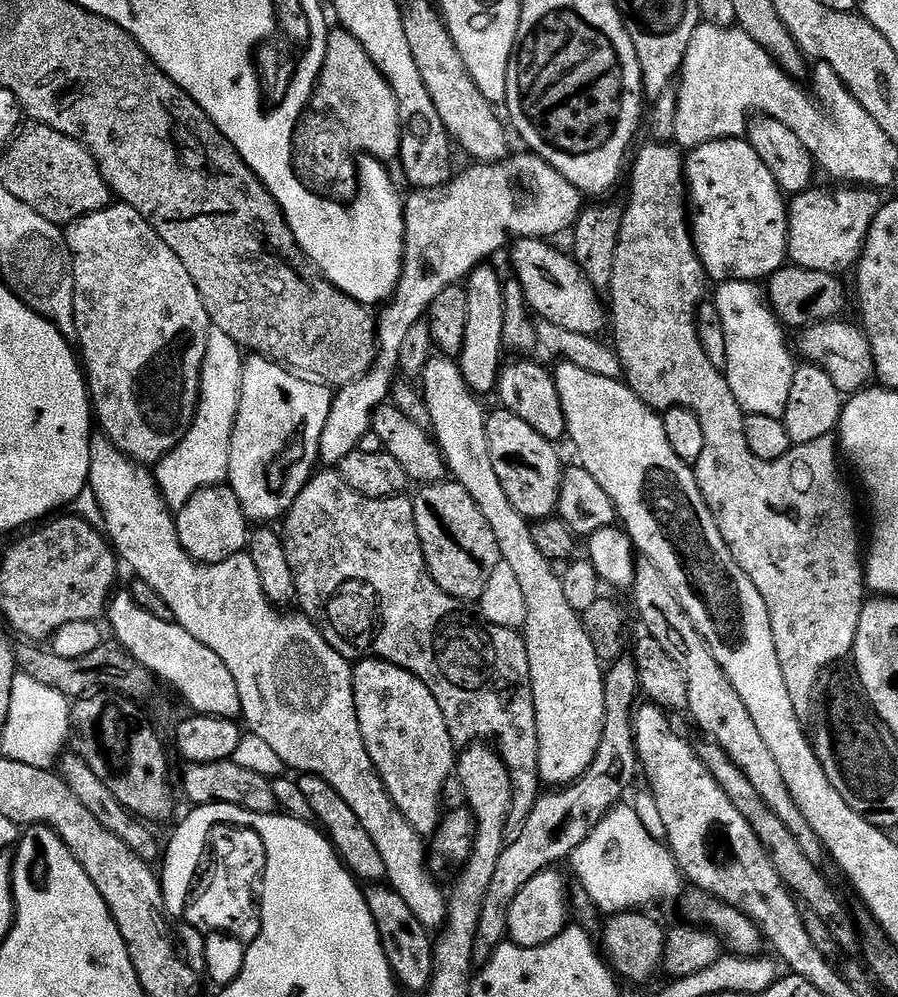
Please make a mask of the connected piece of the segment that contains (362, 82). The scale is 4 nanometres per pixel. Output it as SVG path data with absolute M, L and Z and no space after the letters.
M336 26L328 33L328 49L324 58L324 79L320 84L320 108L322 116L335 124L342 120L340 126L346 133L346 140L357 153L374 157L379 162L395 161L400 154L400 111L396 106L390 86L384 76L374 66L370 57L362 50L360 43L345 28Z

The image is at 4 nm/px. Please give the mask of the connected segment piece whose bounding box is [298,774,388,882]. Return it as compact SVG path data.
M307 774L301 775L298 783L302 795L310 806L315 823L319 825L324 835L332 841L332 847L340 855L340 861L346 865L348 871L356 877L357 881L387 881L386 862L382 862L382 854L378 854L378 846L374 846L374 838L370 838L370 834L366 834L362 822L358 822L354 810L350 810L350 806L346 806L346 802L342 802L342 798L334 790L334 786L330 786L330 782L326 782L321 776Z

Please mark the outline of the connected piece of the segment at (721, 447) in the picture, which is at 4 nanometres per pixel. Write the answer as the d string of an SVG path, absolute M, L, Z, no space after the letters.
M648 142L648 145L631 161L630 176L632 172L632 189L628 192L628 205L625 203L620 217L620 233L618 234L618 250L614 254L614 274L610 278L608 292L612 296L610 300L610 332L616 335L614 347L620 356L624 367L623 379L626 381L633 394L641 400L647 408L651 408L661 414L670 408L689 408L696 415L698 422L702 422L702 434L706 438L706 446L702 446L702 458L694 465L696 481L700 487L702 498L706 506L711 510L716 520L718 530L738 566L758 586L758 594L762 594L762 602L766 602L766 610L770 614L770 630L774 634L774 646L778 650L778 666L782 666L782 678L786 678L786 690L790 690L790 702L794 702L796 711L804 714L811 709L812 695L816 692L816 681L821 672L839 665L843 656L851 657L856 646L858 634L858 622L866 603L866 585L864 583L864 562L862 559L862 540L860 544L860 528L856 525L856 512L848 501L848 492L844 489L844 480L840 477L840 468L836 465L838 460L838 444L832 436L823 436L814 442L806 442L792 447L785 454L783 460L760 460L746 446L746 434L744 430L745 411L740 403L734 398L734 394L728 385L727 375L721 369L706 358L706 350L702 350L702 342L698 338L696 329L696 309L705 303L704 280L706 273L704 263L696 253L696 244L692 241L692 229L689 224L690 208L686 203L686 181L684 178L684 161L679 147L668 142Z

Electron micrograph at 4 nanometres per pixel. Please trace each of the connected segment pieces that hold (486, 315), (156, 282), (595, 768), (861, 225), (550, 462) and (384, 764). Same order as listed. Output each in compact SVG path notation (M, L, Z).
M485 262L480 267L475 268L469 274L466 281L466 342L462 346L458 363L462 370L462 378L466 378L466 386L470 386L470 390L477 394L490 394L496 392L496 382L500 378L500 370L502 367L502 359L500 355L506 352L504 339L502 338L502 314L504 313L504 286L502 276L499 276L494 269L491 268L491 263Z
M116 202L103 208L100 212L83 216L81 220L67 225L66 235L68 249L72 255L72 269L74 270L75 343L78 345L79 355L83 357L82 367L85 373L92 374L96 368L96 380L94 378L88 380L88 394L92 398L95 423L98 425L99 431L107 436L108 441L119 452L126 454L137 464L155 466L159 464L163 456L170 454L170 450L174 450L174 446L178 446L182 442L182 438L186 438L192 420L196 417L196 403L200 400L200 371L202 370L202 362L206 358L206 342L210 331L206 306L196 302L200 298L198 286L194 286L194 278L190 278L190 273L186 271L186 266L182 266L178 254L174 254L174 250L170 250L170 246L166 246L166 242L162 242L162 238L158 238L158 234L150 226L150 222L146 222L146 218L142 218L142 214L138 214L138 210L134 210L128 204Z
M628 656L613 661L604 677L603 694L606 699L602 738L598 750L586 774L573 784L545 791L532 807L526 822L515 833L516 838L505 845L498 857L497 869L490 878L490 887L482 906L482 914L472 947L472 959L482 966L492 957L492 952L508 935L510 906L518 892L530 878L551 869L554 863L569 859L572 852L592 832L605 814L623 799L623 784L627 782L632 768L637 765L633 742L632 713L635 711L640 691L635 661Z
M864 186L841 189L841 192L797 192L787 201L788 260L795 267L833 274L855 269L868 227L874 222L882 200Z
M502 406L497 407L496 413L488 416L486 434L490 442L490 458L494 462L494 471L498 474L498 482L502 482L502 490L506 490L506 498L514 502L516 509L522 512L525 520L529 522L549 519L550 512L547 512L547 508L553 507L562 475L562 463L560 464L560 456L556 453L557 445L542 438L538 430L530 430L530 426L526 426L526 422L518 418L518 414L510 414Z
M365 658L352 664L354 706L358 718L358 730L362 730L362 742L370 762L380 775L396 809L421 838L431 837L440 825L444 784L453 775L458 759L457 745L450 738L446 718L442 718L442 706L430 694L430 690L414 674L402 670L385 660Z

